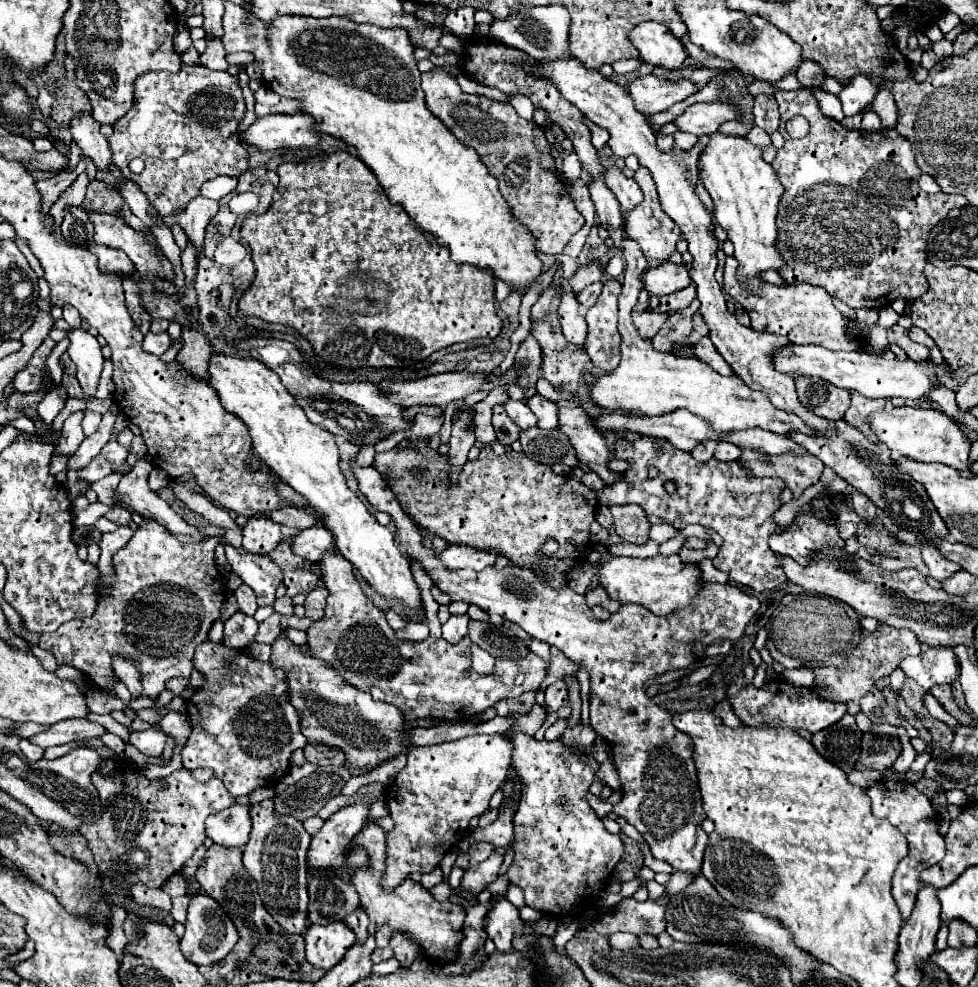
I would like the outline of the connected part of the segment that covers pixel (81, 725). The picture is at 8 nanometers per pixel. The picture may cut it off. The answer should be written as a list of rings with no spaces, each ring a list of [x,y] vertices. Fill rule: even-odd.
[[[65,719],[65,721],[57,721],[47,731],[33,735],[29,741],[33,745],[47,749],[47,747],[53,747],[53,745],[71,743],[71,741],[77,741],[77,739],[101,737],[103,733],[105,733],[105,729],[101,725],[91,723],[87,719]]]

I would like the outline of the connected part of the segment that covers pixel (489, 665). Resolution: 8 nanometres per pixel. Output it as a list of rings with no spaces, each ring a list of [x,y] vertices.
[[[471,643],[471,659],[473,659],[471,667],[479,675],[491,675],[495,671],[495,657],[491,657],[487,651],[483,651],[475,643]]]

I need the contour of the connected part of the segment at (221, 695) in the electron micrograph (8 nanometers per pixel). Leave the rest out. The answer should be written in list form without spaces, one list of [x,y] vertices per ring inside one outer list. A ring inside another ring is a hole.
[[[211,639],[203,641],[195,651],[195,669],[205,677],[205,683],[187,701],[191,735],[181,751],[183,767],[211,769],[213,775],[217,775],[225,783],[227,791],[235,797],[249,795],[257,787],[275,787],[289,769],[291,753],[307,745],[307,737],[301,733],[299,727],[301,725],[299,713],[287,697],[285,671],[253,659],[243,649],[233,649],[227,647],[225,643],[215,643]]]

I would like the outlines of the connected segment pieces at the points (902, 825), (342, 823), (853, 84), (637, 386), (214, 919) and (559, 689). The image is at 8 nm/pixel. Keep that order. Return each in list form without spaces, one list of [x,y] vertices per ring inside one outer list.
[[[879,781],[873,787],[867,789],[867,795],[873,801],[873,815],[887,819],[891,825],[895,825],[909,841],[909,853],[899,863],[895,875],[893,875],[893,897],[901,909],[903,919],[909,917],[915,895],[921,887],[919,875],[923,869],[935,865],[945,855],[945,837],[939,833],[939,819],[931,805],[931,799],[919,793],[911,783],[899,783],[899,781]]]
[[[353,803],[335,811],[311,839],[307,853],[309,865],[315,865],[317,869],[333,867],[339,861],[339,853],[343,853],[343,845],[347,845],[347,841],[355,837],[353,833],[359,833],[365,825],[369,811],[371,803]]]
[[[857,73],[855,77],[849,79],[849,83],[843,87],[843,91],[837,95],[841,105],[843,105],[843,113],[847,117],[863,111],[877,95],[879,87],[863,73]]]
[[[633,325],[631,329],[623,329],[621,337],[621,361],[617,369],[609,375],[597,377],[597,381],[591,385],[589,399],[597,407],[605,411],[621,409],[623,413],[635,415],[663,415],[675,409],[687,409],[693,415],[709,421],[715,431],[761,427],[779,435],[789,435],[791,431],[811,433],[811,429],[799,417],[775,409],[767,401],[767,395],[751,391],[739,377],[723,377],[697,357],[659,353],[647,339],[639,337]]]
[[[205,893],[191,897],[189,915],[187,915],[187,923],[185,923],[185,935],[181,939],[181,951],[183,951],[185,959],[189,959],[195,965],[221,963],[229,955],[229,951],[233,949],[237,939],[239,939],[239,935],[237,935],[235,925],[231,923],[227,913],[221,909],[221,905],[213,897],[205,895]]]
[[[563,679],[545,689],[545,705],[549,711],[559,711],[563,705],[567,705],[567,683]]]

